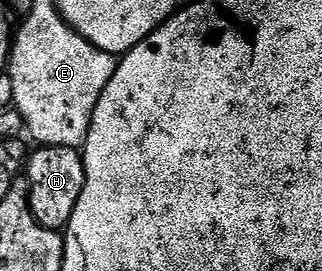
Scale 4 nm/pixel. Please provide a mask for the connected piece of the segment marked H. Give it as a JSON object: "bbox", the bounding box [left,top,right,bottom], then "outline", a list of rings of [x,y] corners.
{"bbox":[26,145,86,229],"outline":[[[53,145],[40,147],[28,157],[26,166],[28,207],[34,219],[38,219],[38,223],[42,223],[42,227],[47,229],[67,229],[70,215],[74,215],[74,207],[78,207],[78,195],[82,195],[82,187],[86,183],[86,167],[81,150]]]}

